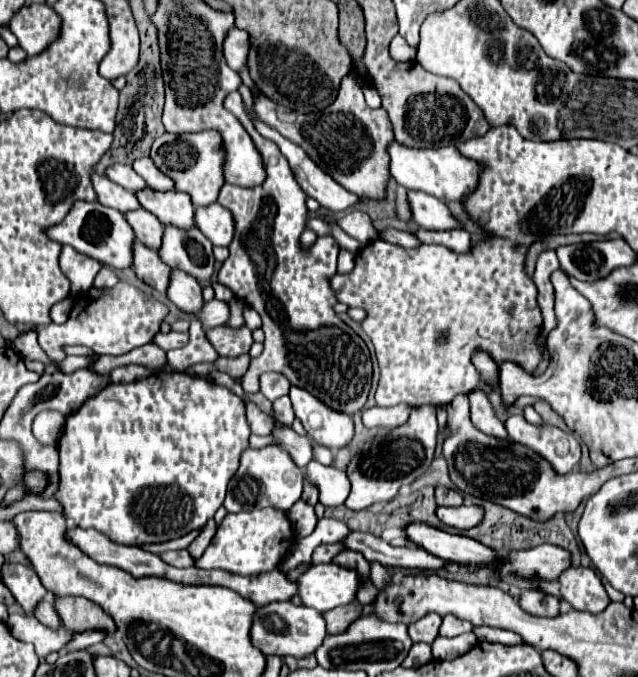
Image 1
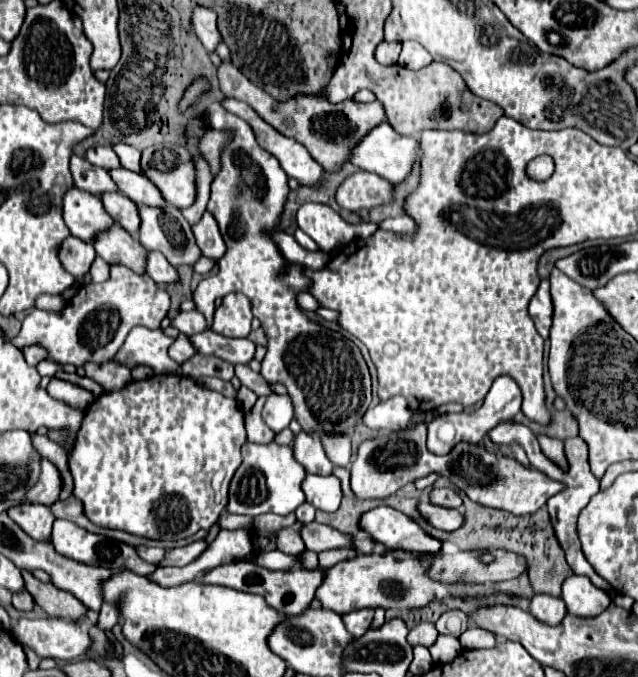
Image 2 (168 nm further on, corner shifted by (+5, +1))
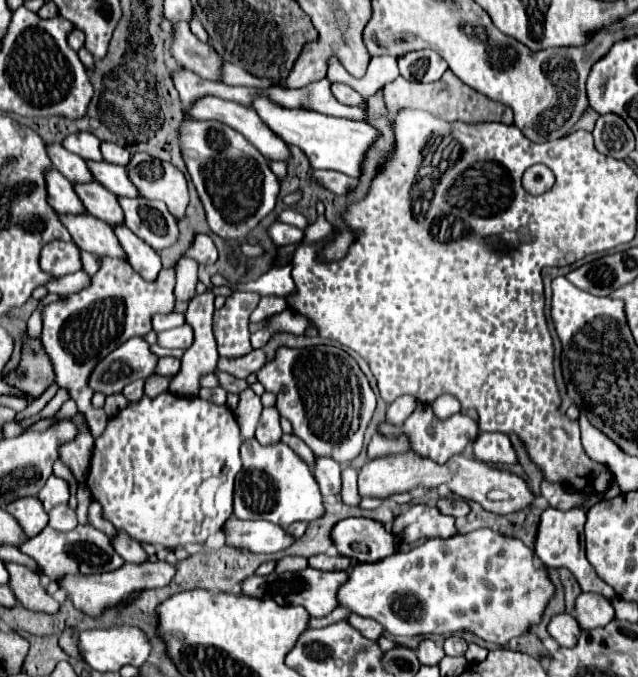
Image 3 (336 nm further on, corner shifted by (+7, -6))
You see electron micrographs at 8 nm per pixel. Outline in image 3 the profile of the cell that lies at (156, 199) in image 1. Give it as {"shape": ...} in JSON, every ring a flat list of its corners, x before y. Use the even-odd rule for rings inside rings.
{"shape":[[86,161,92,177,102,183,108,191,118,197,138,197,136,187,130,183,128,173,122,165,114,165,108,161]]}

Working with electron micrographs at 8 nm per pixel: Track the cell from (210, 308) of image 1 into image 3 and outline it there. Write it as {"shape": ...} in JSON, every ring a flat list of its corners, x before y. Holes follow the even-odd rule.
{"shape":[[182,325,182,327,158,333,158,345,166,349,188,349,192,345,192,327]]}

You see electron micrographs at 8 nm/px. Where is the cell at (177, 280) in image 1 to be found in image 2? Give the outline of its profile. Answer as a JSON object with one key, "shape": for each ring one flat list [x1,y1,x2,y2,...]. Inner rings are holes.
{"shape":[[148,252,146,272,156,284,176,284,180,280,176,268,160,252]]}

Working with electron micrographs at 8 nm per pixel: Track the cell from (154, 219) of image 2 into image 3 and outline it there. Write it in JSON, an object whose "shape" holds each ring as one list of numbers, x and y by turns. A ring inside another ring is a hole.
{"shape":[[118,197,124,211,124,225,132,229,152,249,170,247,178,239,178,223,162,205,162,201,150,201,144,197]]}

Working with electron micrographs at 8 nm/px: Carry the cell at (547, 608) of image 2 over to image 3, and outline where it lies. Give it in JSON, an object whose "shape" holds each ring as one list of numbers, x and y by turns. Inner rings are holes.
{"shape":[[562,613,562,615,556,615,552,617,550,625,548,625,548,631,550,635,562,645,562,647,574,647,576,641,578,641,578,633,582,631,578,621,568,615,568,613]]}

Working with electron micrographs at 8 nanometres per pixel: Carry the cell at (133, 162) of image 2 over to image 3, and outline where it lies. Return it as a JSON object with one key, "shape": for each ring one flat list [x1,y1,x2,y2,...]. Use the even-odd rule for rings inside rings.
{"shape":[[102,141,100,143,100,151,102,151,102,157,104,161,110,161,110,163,116,163,116,165,128,165,130,161,130,153,126,147,120,147,112,141]]}

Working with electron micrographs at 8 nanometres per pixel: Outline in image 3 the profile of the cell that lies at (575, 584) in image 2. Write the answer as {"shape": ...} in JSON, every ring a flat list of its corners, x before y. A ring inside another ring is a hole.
{"shape":[[582,593,576,599,578,623,582,629,598,629,606,627,614,619,614,607,606,597,598,597,594,593]]}

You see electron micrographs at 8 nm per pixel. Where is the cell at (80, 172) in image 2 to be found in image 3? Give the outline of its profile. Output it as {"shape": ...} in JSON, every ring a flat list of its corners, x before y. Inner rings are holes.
{"shape":[[46,143,46,151,52,161,52,167,58,169,62,175,66,175,68,181,72,183,92,181,92,173,86,169,86,163,76,153,66,151,60,143]]}

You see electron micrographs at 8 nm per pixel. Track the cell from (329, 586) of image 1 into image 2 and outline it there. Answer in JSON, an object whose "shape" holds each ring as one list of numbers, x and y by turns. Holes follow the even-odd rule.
{"shape":[[358,554,352,560,338,562,324,570,324,582,316,590,316,600,326,610,346,614,358,608,416,608,436,600,434,582,424,574,426,564,416,560,396,562,392,556,380,554]]}

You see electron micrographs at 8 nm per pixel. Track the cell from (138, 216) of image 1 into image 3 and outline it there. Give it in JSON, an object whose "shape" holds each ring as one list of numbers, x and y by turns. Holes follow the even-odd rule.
{"shape":[[98,181,78,183,74,185,74,191,90,215,106,221,112,227,122,225,122,209,118,199,108,189,98,185]]}

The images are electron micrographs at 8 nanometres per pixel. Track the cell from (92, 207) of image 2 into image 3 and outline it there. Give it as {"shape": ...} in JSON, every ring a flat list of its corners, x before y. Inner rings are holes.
{"shape":[[56,169,46,171,46,191,48,191,48,203,54,207,56,213,72,213,72,215,86,213,84,205,74,193,72,183]]}

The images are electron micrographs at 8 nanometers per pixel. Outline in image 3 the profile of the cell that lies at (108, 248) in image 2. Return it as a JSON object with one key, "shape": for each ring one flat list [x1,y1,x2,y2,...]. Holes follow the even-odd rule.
{"shape":[[80,213,80,215,60,215,62,225,68,229,72,235,72,241,84,249,90,251,98,257,108,255,108,257,124,257,124,251,114,235,114,229,92,217,90,213]]}

